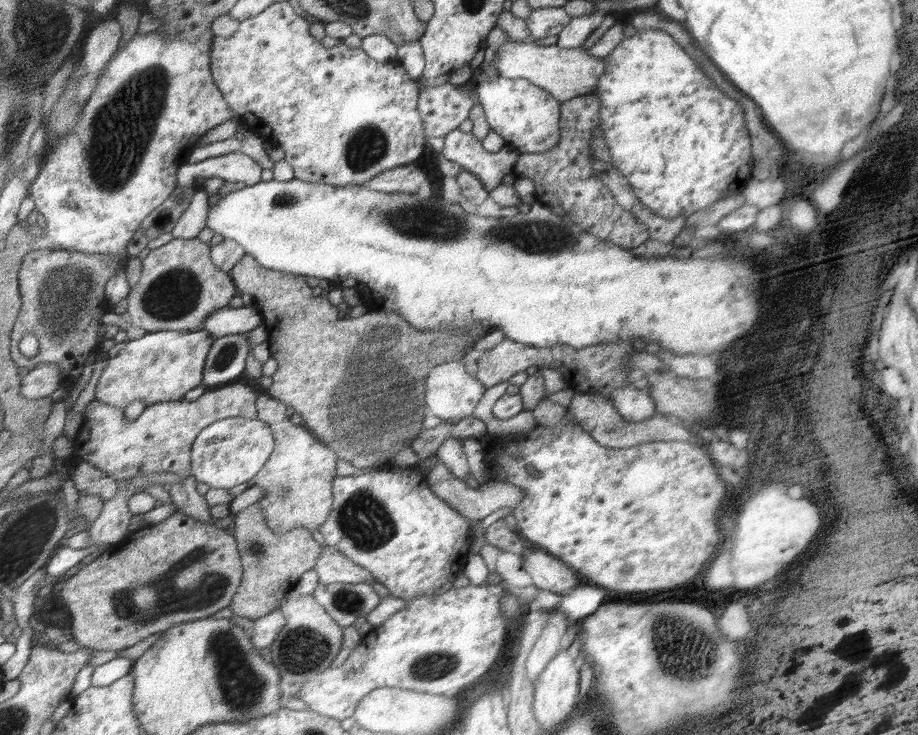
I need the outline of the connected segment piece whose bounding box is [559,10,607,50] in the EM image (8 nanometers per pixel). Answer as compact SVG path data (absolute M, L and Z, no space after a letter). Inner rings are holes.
M597 10L593 14L585 14L575 18L559 36L559 46L575 50L581 48L585 44L585 40L603 24L603 20L607 18L607 14L603 10Z

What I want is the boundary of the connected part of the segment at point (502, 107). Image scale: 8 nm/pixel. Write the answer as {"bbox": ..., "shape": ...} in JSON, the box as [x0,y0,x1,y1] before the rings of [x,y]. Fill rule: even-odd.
{"bbox":[479,76,561,154],"shape":[[[499,76],[497,82],[485,82],[479,86],[479,100],[493,132],[501,134],[507,144],[517,146],[523,154],[549,152],[561,142],[561,104],[527,78],[511,80]]]}

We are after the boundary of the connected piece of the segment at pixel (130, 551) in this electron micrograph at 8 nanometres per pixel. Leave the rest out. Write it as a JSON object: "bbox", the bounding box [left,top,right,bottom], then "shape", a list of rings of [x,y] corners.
{"bbox":[53,512,245,650],"shape":[[[179,512],[175,516],[171,516],[167,522],[161,522],[161,524],[155,524],[155,526],[149,526],[149,528],[143,528],[139,532],[133,532],[129,534],[123,542],[119,544],[111,544],[93,564],[85,566],[81,572],[77,572],[73,578],[61,582],[55,586],[55,592],[53,596],[55,598],[61,598],[63,604],[69,608],[69,614],[73,618],[71,622],[71,628],[73,628],[73,640],[83,646],[83,648],[93,648],[93,650],[127,650],[131,648],[133,644],[149,638],[151,634],[157,634],[157,632],[167,632],[171,630],[173,626],[181,626],[181,624],[187,624],[187,622],[197,622],[197,620],[205,620],[209,618],[211,614],[223,610],[223,608],[229,608],[229,604],[233,602],[233,598],[237,596],[239,588],[241,588],[241,582],[245,578],[245,564],[243,564],[243,558],[241,558],[241,550],[239,550],[239,542],[237,542],[237,534],[229,534],[227,528],[219,528],[217,524],[207,524],[207,522],[201,522],[197,520],[195,516],[189,516],[187,512]]]}

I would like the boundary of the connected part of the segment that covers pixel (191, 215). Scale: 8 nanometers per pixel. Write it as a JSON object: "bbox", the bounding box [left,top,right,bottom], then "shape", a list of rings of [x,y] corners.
{"bbox":[173,188,211,240],"shape":[[[199,188],[199,192],[193,198],[193,204],[189,206],[189,210],[183,214],[183,218],[179,220],[177,228],[173,230],[175,238],[183,238],[183,240],[195,240],[203,228],[207,228],[207,220],[209,220],[209,210],[211,210],[211,194],[205,192],[205,188]]]}

